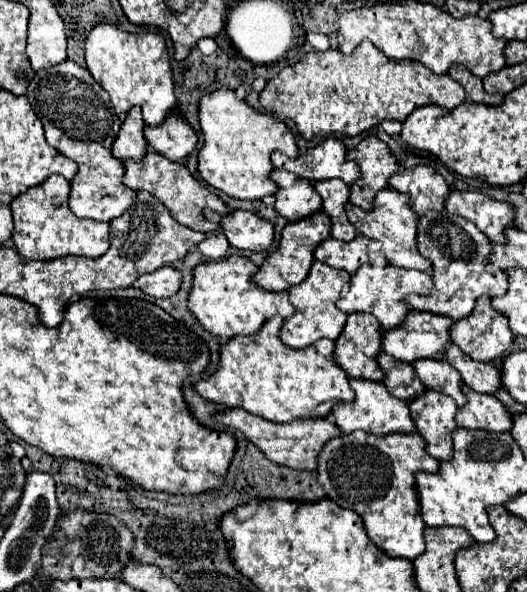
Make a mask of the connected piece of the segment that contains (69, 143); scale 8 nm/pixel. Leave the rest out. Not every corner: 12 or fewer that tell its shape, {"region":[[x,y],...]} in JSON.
{"region":[[67,59],[27,89],[47,143],[79,165],[71,211],[107,223],[137,193],[111,155],[107,91]]}

